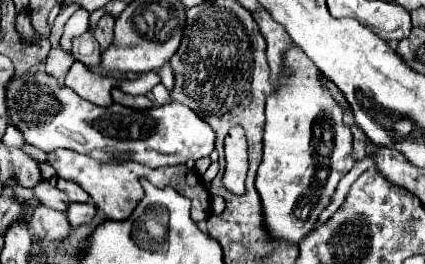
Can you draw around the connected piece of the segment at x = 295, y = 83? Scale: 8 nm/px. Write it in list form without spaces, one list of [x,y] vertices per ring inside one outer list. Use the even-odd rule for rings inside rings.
[[[291,46],[285,54],[285,76],[281,80],[281,88],[267,100],[267,120],[265,120],[265,134],[263,134],[263,164],[257,172],[257,192],[261,196],[263,206],[263,222],[267,234],[277,240],[299,244],[305,234],[317,224],[321,208],[331,204],[333,192],[339,180],[353,168],[351,158],[351,136],[343,124],[343,110],[335,100],[329,96],[327,88],[323,88],[319,70],[305,58],[305,52],[297,46]],[[319,170],[327,170],[327,176],[317,176]]]

